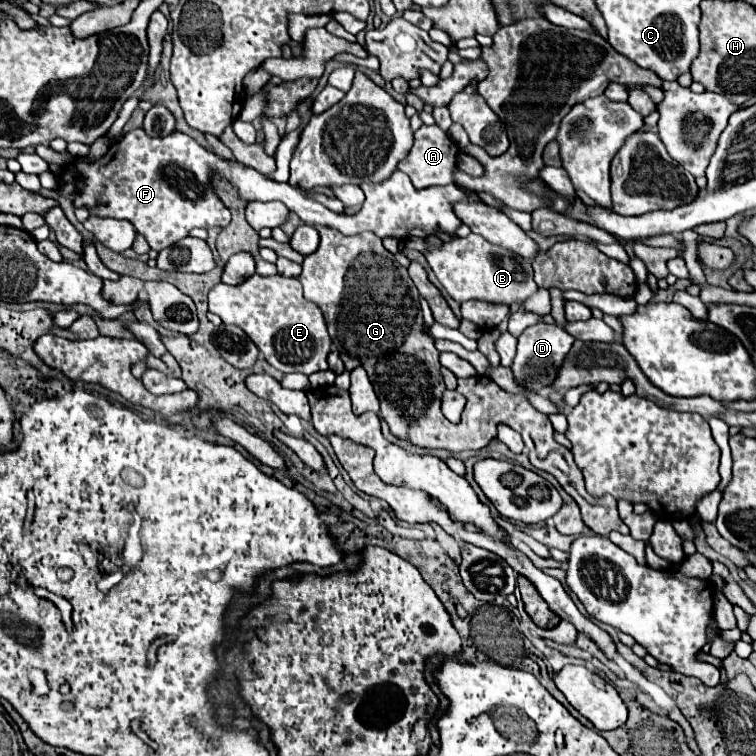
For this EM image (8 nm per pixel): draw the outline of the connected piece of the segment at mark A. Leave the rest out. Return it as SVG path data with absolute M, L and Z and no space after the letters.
M421 125L415 131L413 149L409 151L407 159L399 163L399 169L409 175L411 183L417 189L425 189L425 187L433 187L433 185L451 185L451 183L455 183L453 171L457 167L457 155L459 155L459 147L449 139L449 135L441 127Z

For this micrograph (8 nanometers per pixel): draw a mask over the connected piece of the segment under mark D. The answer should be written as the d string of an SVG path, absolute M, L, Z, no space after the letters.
M537 323L537 325L527 327L519 337L517 355L511 363L511 371L513 371L515 381L533 393L541 393L545 387L551 387L561 365L563 365L565 355L569 353L569 349L573 345L573 341L575 339L569 333L565 333L559 325Z

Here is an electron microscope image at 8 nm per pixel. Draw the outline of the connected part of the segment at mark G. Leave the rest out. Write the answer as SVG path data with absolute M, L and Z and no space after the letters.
M313 227L319 231L321 243L311 257L305 257L301 281L305 299L315 301L321 307L335 347L359 359L369 377L409 377L409 383L405 385L373 383L379 393L383 419L395 437L411 441L417 447L459 453L465 449L483 449L497 437L499 423L509 425L523 435L531 465L551 473L577 501L581 517L591 531L603 537L611 531L623 535L629 533L629 527L619 517L617 499L611 495L595 497L587 493L583 475L575 465L571 451L555 441L549 417L539 413L523 393L507 393L491 379L479 375L459 379L457 391L465 395L467 405L461 421L457 425L449 423L441 413L441 393L445 391L445 385L439 373L439 351L435 349L435 339L421 331L423 315L419 307L419 291L407 269L395 261L375 233L343 235L331 227Z

